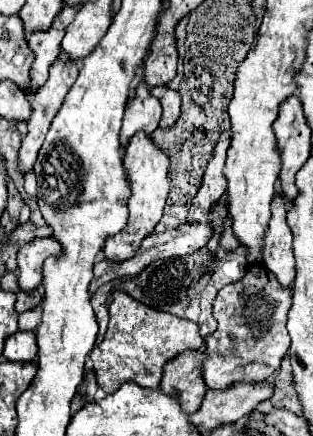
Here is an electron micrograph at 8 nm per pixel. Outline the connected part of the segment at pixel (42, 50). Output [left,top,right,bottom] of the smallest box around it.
[25,31,63,95]

